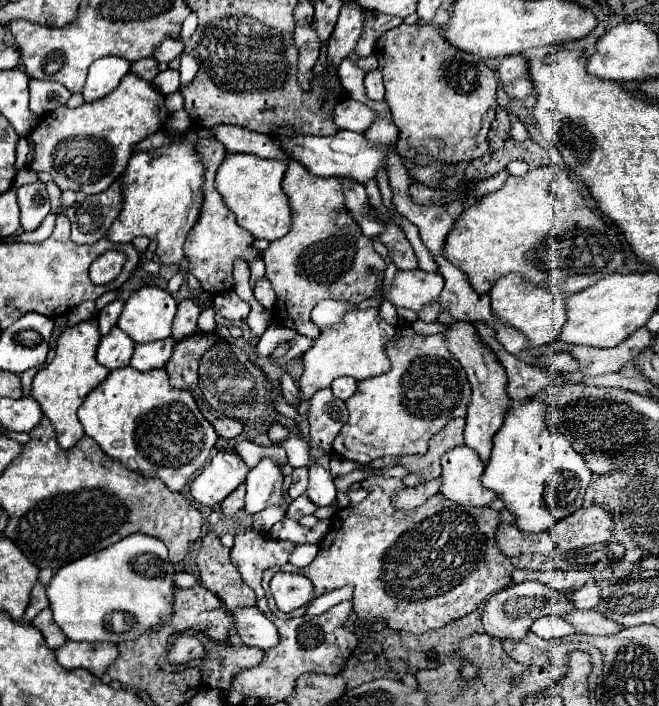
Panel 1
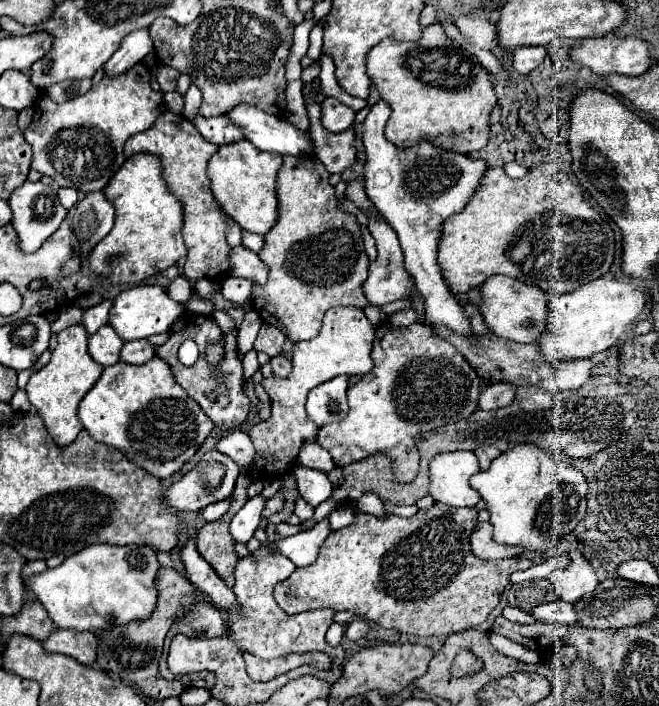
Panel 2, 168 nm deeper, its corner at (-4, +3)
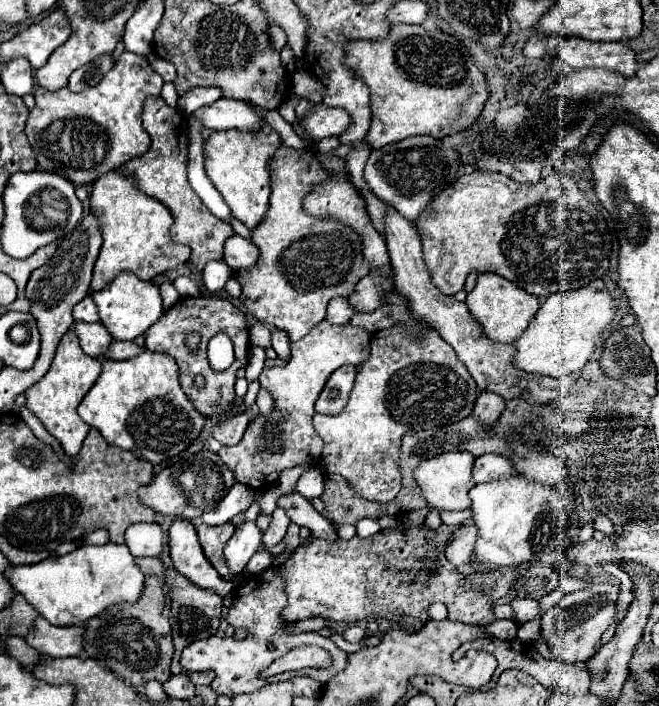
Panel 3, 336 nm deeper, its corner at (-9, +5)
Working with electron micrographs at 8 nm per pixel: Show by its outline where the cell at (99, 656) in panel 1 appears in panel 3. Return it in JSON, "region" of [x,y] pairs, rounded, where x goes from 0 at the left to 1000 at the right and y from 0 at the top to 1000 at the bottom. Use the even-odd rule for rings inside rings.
{"region":[[[59,874],[50,894],[38,902],[38,908],[50,919],[74,931],[111,931],[126,922],[126,897],[126,885],[86,888],[77,885],[71,877]]]}

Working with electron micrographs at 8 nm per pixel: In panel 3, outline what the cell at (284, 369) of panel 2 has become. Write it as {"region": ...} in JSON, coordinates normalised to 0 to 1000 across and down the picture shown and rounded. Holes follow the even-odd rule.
{"region":[[[414,469],[414,494],[420,500],[423,508],[439,508],[442,506],[442,494],[439,494],[439,477],[429,469]]]}

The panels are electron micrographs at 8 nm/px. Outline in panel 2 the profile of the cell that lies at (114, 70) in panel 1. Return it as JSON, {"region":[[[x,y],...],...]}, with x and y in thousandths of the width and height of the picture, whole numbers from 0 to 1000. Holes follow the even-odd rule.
{"region":[[[206,41],[188,52],[179,72],[161,86],[158,101],[161,106],[179,106],[215,86],[231,72],[231,55],[225,41]]]}

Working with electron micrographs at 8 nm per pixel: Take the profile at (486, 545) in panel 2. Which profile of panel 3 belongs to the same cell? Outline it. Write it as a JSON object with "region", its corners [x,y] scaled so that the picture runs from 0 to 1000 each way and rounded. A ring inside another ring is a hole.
{"region":[[[706,744],[687,758],[687,769],[678,775],[678,789],[687,800],[718,797],[721,789],[721,766],[724,766],[724,744]]]}

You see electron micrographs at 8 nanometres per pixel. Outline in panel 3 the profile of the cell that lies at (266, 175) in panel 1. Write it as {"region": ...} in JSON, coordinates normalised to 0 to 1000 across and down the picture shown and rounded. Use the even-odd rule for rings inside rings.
{"region":[[[408,180],[402,191],[372,191],[366,186],[326,186],[311,200],[311,245],[338,276],[351,302],[378,324],[387,324],[408,296],[411,279],[411,225],[426,197]]]}

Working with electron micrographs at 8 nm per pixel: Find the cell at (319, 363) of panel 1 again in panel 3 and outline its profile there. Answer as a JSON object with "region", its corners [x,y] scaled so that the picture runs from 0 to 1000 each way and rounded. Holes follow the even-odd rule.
{"region":[[[496,452],[487,455],[463,480],[442,486],[442,508],[429,520],[399,523],[393,542],[408,551],[417,565],[417,582],[411,588],[387,591],[366,627],[341,633],[332,639],[332,647],[357,670],[357,678],[384,693],[411,690],[420,684],[429,664],[469,656],[487,647],[490,625],[475,608],[475,571],[481,568],[487,551],[493,548],[499,531],[520,517],[548,517],[560,508],[560,483],[563,472],[551,463],[505,460]]]}

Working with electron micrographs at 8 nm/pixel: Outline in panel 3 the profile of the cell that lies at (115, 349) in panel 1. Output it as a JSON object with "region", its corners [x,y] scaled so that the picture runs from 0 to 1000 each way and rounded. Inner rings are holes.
{"region":[[[114,458],[114,472],[120,475],[126,497],[138,506],[159,503],[171,483],[168,472],[162,469],[162,463],[156,463],[156,458]]]}

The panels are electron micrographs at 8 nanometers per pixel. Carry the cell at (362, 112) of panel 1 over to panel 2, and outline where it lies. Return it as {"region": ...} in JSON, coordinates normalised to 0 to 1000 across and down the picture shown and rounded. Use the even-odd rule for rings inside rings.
{"region":[[[492,140],[489,143],[489,177],[501,188],[519,188],[537,174],[537,157],[519,149],[513,140]]]}

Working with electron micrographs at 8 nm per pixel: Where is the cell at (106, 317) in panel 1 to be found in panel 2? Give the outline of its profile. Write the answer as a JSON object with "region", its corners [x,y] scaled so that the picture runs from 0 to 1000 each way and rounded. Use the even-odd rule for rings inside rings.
{"region":[[[161,424],[161,426],[155,426],[146,435],[127,438],[127,446],[124,446],[121,458],[131,463],[134,472],[146,472],[155,460],[164,458],[164,441],[167,441],[167,435],[170,435],[170,426]]]}

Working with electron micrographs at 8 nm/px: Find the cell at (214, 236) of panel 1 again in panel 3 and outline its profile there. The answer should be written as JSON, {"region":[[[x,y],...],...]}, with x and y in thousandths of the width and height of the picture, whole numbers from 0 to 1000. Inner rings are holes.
{"region":[[[226,137],[217,149],[217,180],[229,194],[229,208],[223,217],[196,225],[196,231],[190,231],[184,242],[208,251],[208,259],[223,276],[238,279],[244,288],[250,288],[259,296],[266,307],[266,319],[259,327],[263,339],[290,350],[293,356],[290,373],[302,384],[308,384],[308,378],[317,370],[338,367],[338,347],[351,333],[357,333],[357,327],[351,319],[338,316],[320,299],[314,299],[314,293],[287,265],[287,256],[284,256],[287,200],[284,200],[281,177],[284,177],[284,169],[278,157],[256,152],[244,137]]]}

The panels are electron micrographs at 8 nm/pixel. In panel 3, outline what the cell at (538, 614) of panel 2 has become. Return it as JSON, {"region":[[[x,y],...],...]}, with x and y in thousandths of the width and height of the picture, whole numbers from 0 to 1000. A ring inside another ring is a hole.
{"region":[[[785,846],[781,851],[775,851],[775,860],[778,860],[778,865],[781,865],[781,880],[791,882],[791,885],[821,871],[818,854],[809,851],[809,848],[788,848],[788,846]]]}

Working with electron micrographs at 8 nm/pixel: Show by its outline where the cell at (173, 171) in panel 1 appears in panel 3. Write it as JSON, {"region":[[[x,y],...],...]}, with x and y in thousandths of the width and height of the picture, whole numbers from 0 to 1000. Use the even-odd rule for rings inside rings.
{"region":[[[165,242],[165,248],[147,254],[138,273],[138,296],[147,299],[156,330],[156,347],[141,381],[141,412],[156,409],[187,384],[202,387],[217,398],[229,398],[235,390],[287,370],[290,353],[284,347],[263,344],[259,339],[256,324],[266,316],[259,299],[244,285],[220,276],[196,248]]]}

